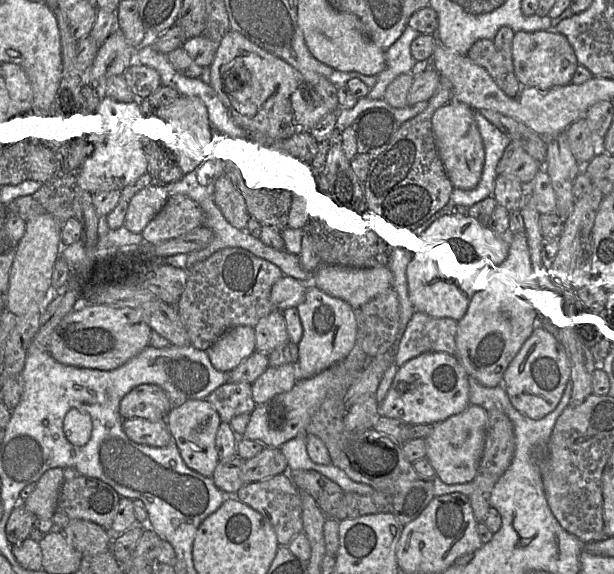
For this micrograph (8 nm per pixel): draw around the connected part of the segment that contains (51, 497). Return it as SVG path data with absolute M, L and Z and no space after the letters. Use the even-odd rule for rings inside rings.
M55 467L47 470L35 483L34 491L23 505L38 518L52 519L63 483L63 468Z

